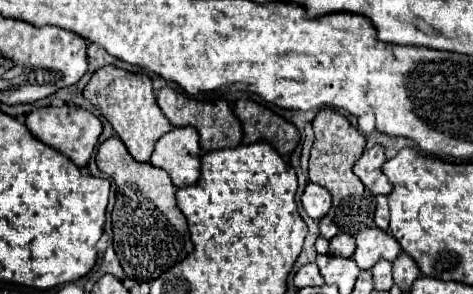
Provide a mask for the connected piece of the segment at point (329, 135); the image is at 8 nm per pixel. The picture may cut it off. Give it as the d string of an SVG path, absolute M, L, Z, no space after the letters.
M322 108L312 120L312 128L316 140L310 152L308 178L310 182L324 186L332 194L332 208L328 216L334 220L338 230L356 236L360 230L374 226L374 212L372 212L374 196L364 188L364 184L352 172L352 166L364 152L366 138L356 130L356 126L350 124L346 116L342 116L338 110L332 108Z

